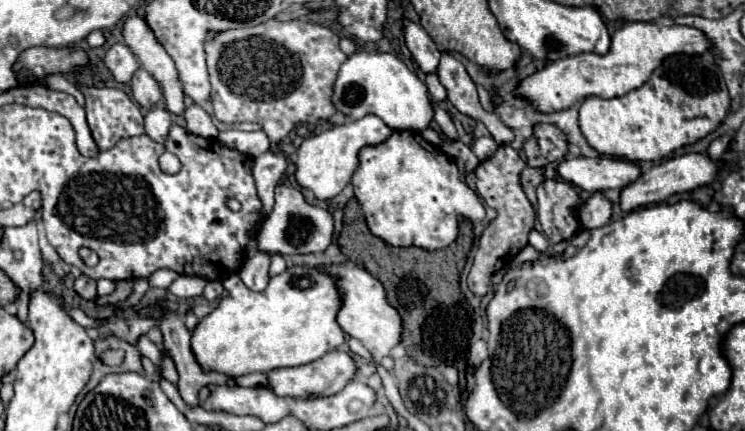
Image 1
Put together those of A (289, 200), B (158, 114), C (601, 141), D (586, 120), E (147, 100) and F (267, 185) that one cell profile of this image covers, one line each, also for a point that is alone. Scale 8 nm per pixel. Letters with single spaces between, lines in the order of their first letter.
A
B
C D
E
F

